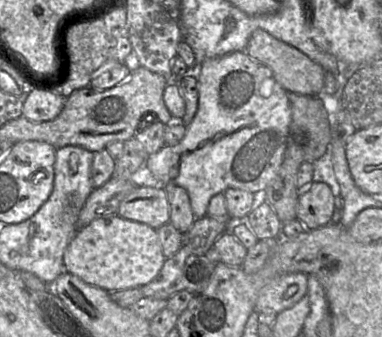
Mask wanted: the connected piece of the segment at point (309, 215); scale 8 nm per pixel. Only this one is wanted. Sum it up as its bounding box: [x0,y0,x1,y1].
[296,181,335,230]

